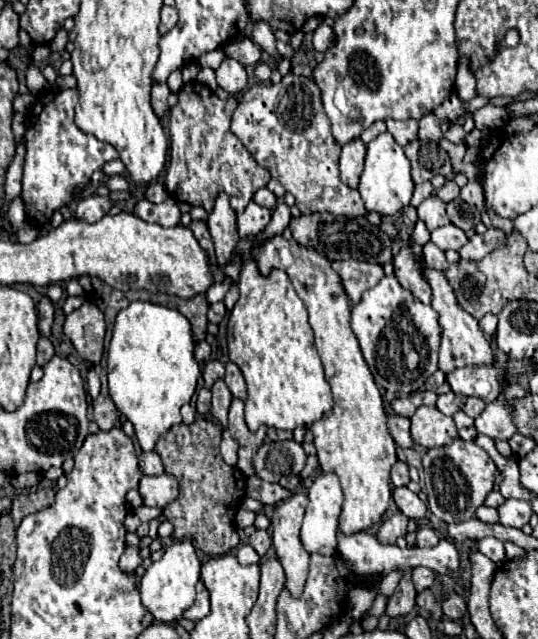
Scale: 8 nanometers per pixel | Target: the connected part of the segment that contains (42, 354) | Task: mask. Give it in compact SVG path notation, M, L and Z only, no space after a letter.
M41 336L39 344L37 344L37 366L41 366L41 368L43 368L43 366L51 360L51 356L53 356L53 354L55 354L55 348L53 348L51 340Z

